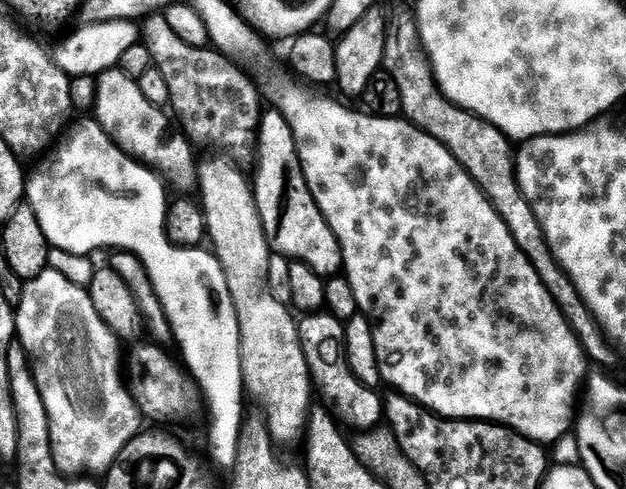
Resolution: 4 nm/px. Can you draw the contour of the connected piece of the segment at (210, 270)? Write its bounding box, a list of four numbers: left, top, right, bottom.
[26,120,246,468]

